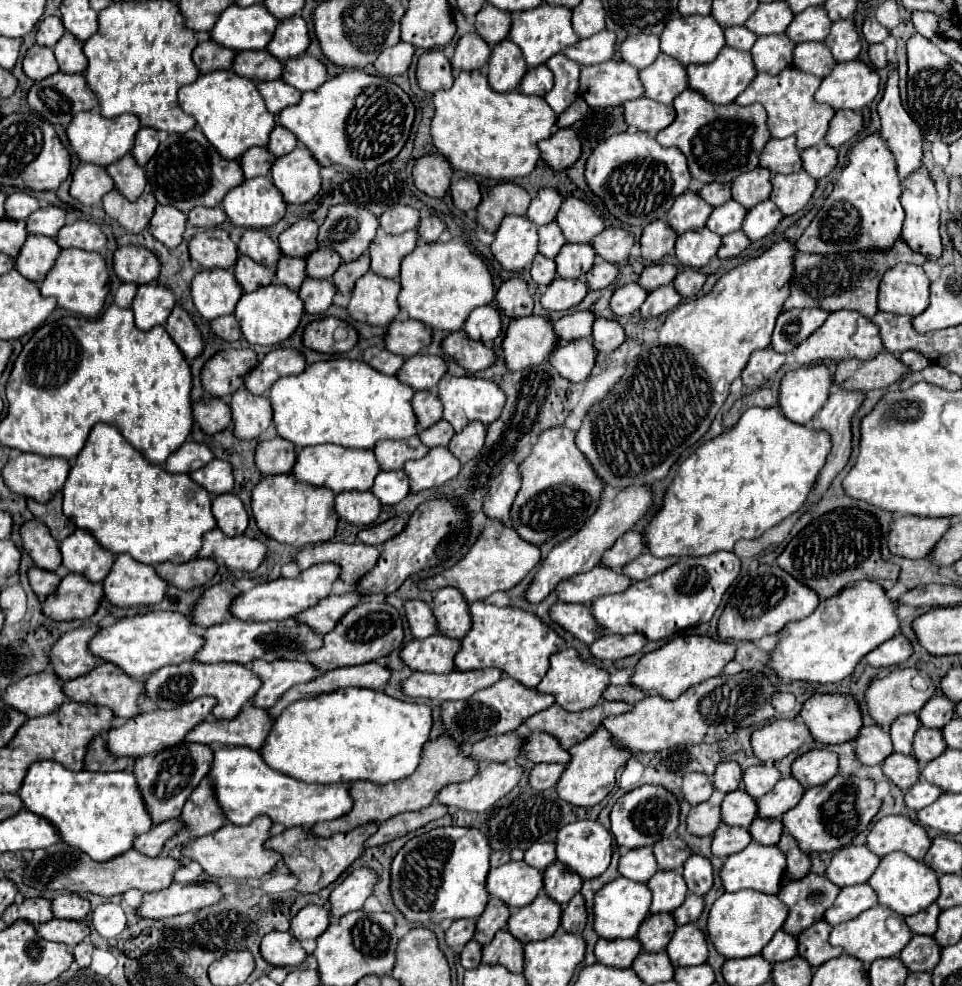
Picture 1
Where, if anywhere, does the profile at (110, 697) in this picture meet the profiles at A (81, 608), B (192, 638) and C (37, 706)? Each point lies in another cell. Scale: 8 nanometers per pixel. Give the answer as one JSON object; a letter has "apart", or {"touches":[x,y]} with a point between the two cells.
{"A":"apart","B":{"touches":[121,670]},"C":{"touches":[63,691]}}

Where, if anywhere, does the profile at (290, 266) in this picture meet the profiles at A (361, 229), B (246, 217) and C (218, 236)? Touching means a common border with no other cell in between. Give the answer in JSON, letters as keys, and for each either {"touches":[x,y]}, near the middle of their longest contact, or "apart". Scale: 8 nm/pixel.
{"A":"apart","B":"apart","C":"apart"}

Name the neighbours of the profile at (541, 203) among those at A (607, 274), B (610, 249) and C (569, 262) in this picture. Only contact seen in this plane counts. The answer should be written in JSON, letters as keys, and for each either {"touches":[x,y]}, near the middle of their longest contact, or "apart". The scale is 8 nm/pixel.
{"A":"apart","B":"apart","C":"apart"}

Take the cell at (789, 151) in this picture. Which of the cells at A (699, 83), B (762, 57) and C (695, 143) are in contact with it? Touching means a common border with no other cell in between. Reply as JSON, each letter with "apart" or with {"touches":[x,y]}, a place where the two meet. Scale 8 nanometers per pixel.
{"A":"apart","B":"apart","C":{"touches":[762,151]}}

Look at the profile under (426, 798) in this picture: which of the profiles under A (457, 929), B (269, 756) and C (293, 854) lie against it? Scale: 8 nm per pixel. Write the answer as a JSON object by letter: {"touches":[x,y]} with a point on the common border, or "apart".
{"A":"apart","B":{"touches":[396,779]},"C":{"touches":[340,832]}}

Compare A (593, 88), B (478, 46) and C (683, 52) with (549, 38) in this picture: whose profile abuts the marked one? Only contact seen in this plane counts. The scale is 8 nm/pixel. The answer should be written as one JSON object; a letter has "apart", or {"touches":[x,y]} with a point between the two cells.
{"A":"apart","B":"apart","C":"apart"}

